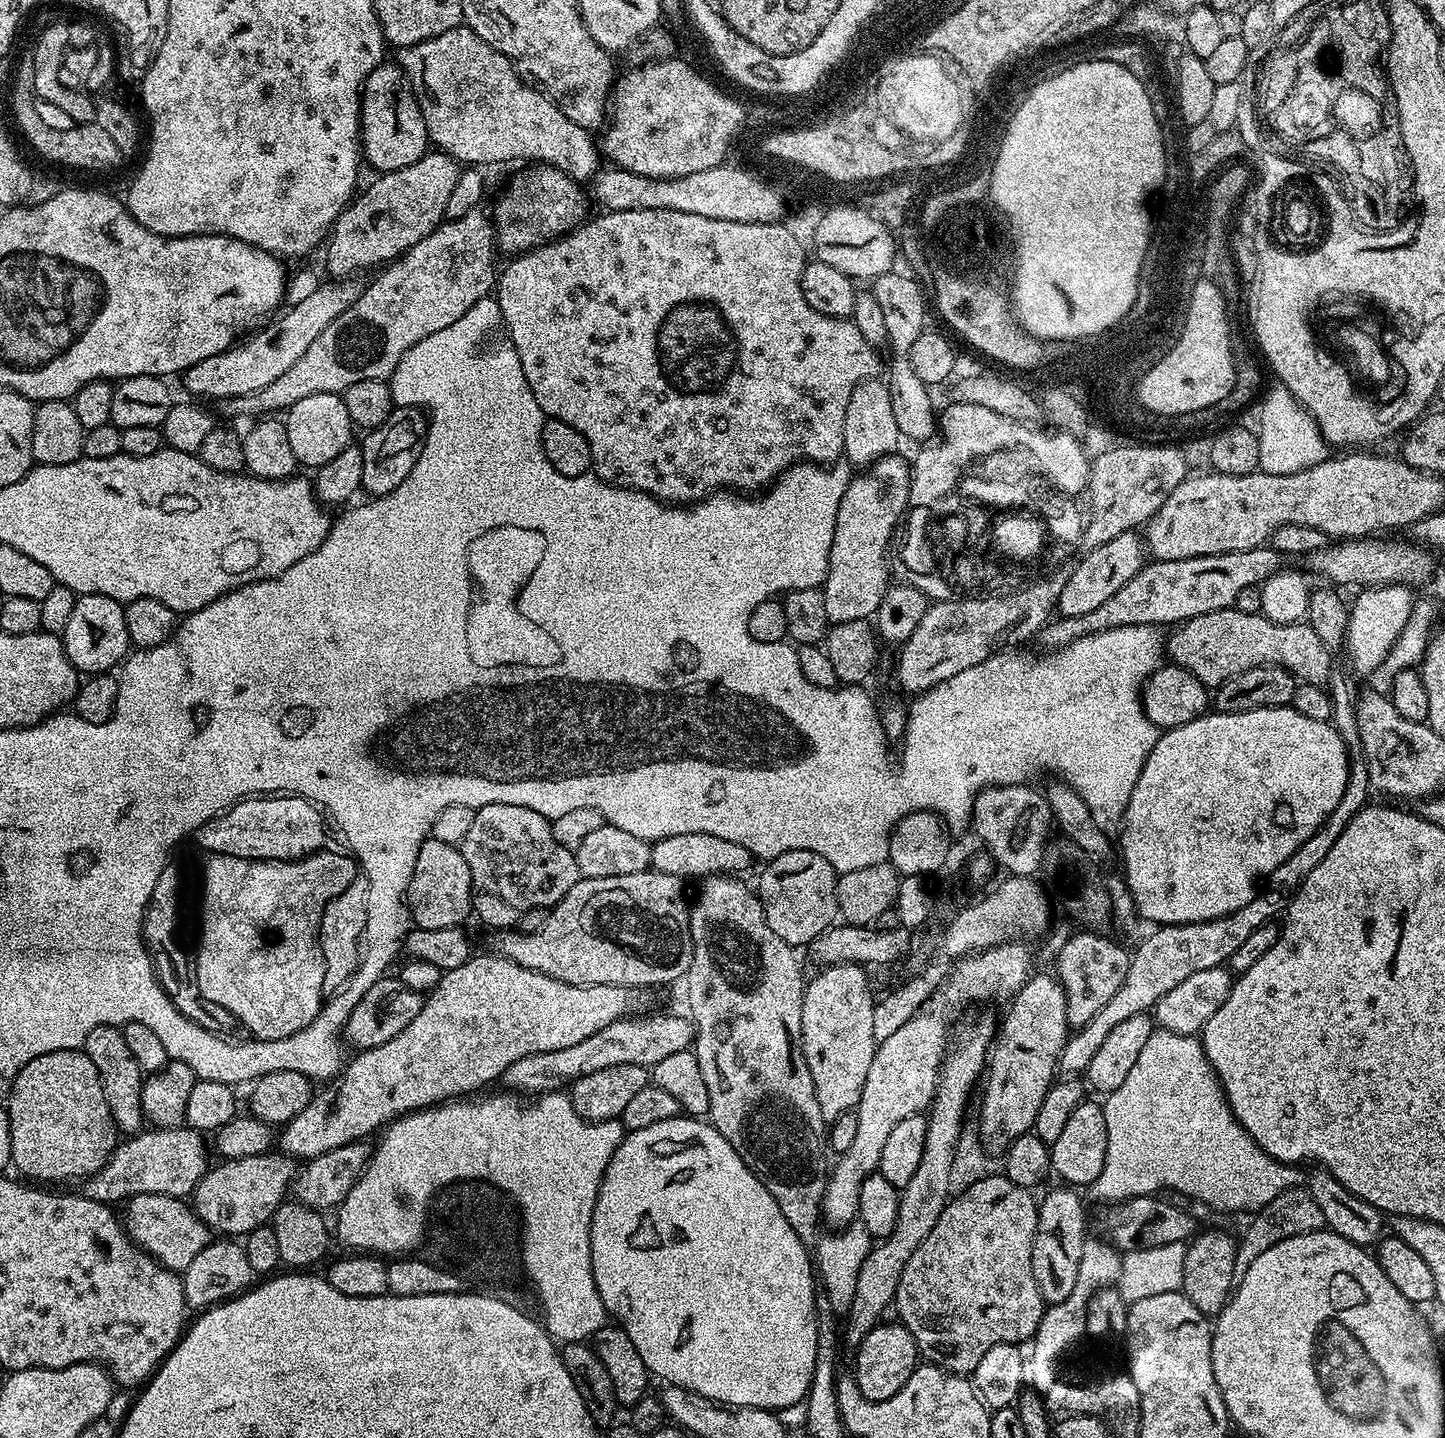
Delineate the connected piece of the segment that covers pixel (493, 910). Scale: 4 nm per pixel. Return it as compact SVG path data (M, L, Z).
M487 804L475 811L474 823L458 847L470 866L472 912L482 923L511 929L519 925L526 910L534 910L534 906L551 909L581 880L575 851L558 842L552 821L538 810Z

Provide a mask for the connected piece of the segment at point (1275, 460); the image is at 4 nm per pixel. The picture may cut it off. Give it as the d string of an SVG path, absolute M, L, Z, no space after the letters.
M1283 386L1275 387L1269 390L1268 397L1260 408L1259 471L1270 474L1294 474L1325 460L1330 448L1311 414L1294 399L1290 390Z

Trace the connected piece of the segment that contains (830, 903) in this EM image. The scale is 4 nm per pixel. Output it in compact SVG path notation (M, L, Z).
M786 850L767 861L760 872L758 895L766 922L778 937L793 946L808 946L838 920L836 882L838 873L822 854L810 850Z

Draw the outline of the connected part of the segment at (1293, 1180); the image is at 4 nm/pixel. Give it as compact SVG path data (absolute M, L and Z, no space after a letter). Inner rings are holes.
M1153 1031L1152 1036L1146 1038L1146 1046L1142 1046L1122 1086L1107 1093L1103 1105L1108 1131L1106 1166L1102 1166L1102 1174L1098 1174L1090 1186L1103 1202L1127 1200L1134 1190L1168 1188L1192 1197L1193 1201L1200 1203L1201 1200L1212 1208L1251 1213L1278 1198L1278 1194L1286 1189L1298 1188L1305 1183L1305 1173L1300 1173L1299 1167L1270 1158L1270 1154L1257 1146L1254 1138L1250 1138L1250 1134L1246 1134L1246 1130L1232 1117L1220 1080L1209 1066L1204 1048L1196 1036Z

